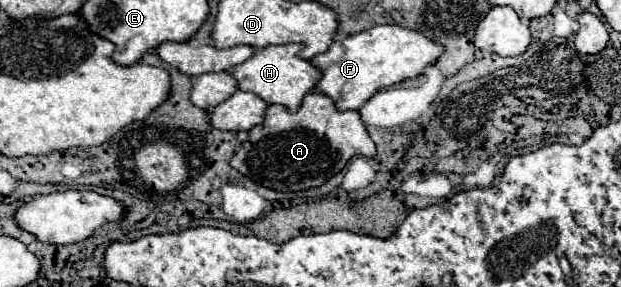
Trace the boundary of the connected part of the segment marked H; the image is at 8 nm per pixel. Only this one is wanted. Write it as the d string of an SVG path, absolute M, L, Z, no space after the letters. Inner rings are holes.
M269 45L263 49L257 49L251 59L231 69L233 77L239 81L241 91L251 91L257 97L263 97L267 103L279 103L285 105L289 111L297 111L303 103L303 97L311 93L321 79L321 71L313 67L309 61L299 57L299 51L303 45Z

